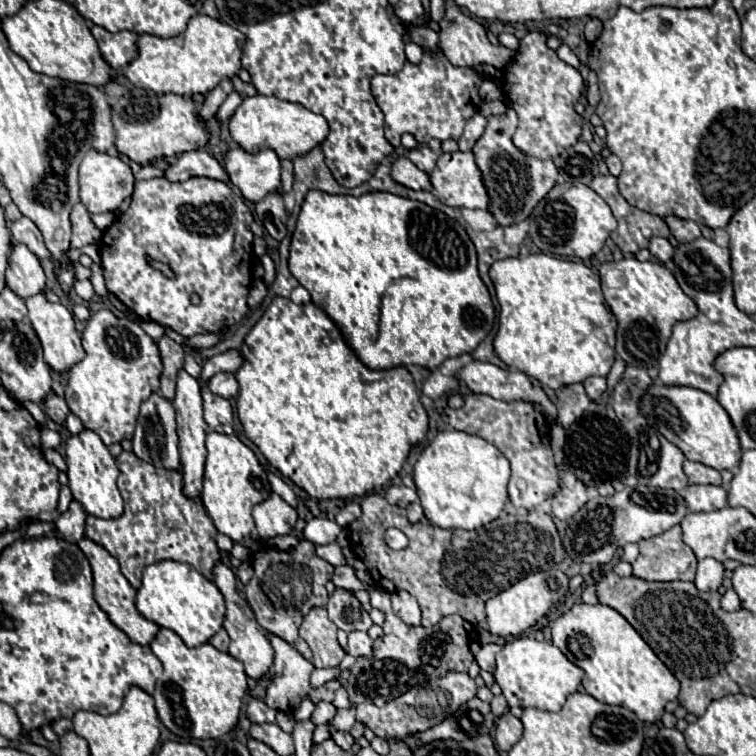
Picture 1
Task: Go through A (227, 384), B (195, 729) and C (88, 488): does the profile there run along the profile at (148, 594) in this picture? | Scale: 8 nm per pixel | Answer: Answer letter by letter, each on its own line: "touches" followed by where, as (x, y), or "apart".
A: apart
B: touches (182, 638)
C: apart

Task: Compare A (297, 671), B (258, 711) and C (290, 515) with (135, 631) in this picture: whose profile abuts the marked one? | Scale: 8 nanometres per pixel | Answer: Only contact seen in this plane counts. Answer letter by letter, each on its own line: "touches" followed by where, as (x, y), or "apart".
A: apart
B: apart
C: apart

